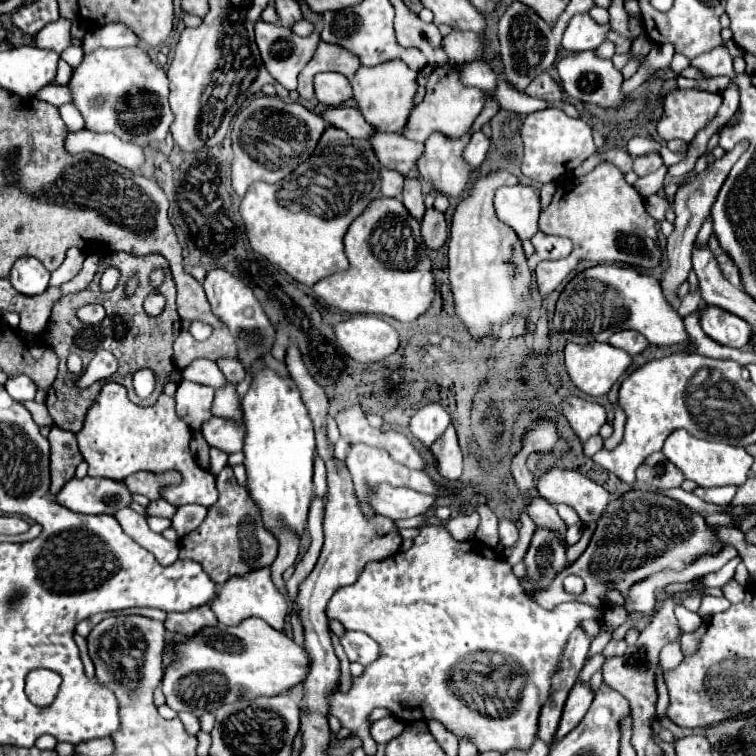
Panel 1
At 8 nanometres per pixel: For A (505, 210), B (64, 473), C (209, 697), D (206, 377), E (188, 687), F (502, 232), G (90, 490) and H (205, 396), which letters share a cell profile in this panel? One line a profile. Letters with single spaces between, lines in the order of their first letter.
A
B
C E
D
F
G
H

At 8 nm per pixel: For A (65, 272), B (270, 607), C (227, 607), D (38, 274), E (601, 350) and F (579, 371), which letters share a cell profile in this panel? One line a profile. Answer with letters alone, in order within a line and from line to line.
A
B C
D
E F

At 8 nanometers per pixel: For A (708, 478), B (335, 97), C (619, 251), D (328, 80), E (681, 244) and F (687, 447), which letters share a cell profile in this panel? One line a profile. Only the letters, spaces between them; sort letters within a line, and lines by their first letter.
A F
B D
C
E

